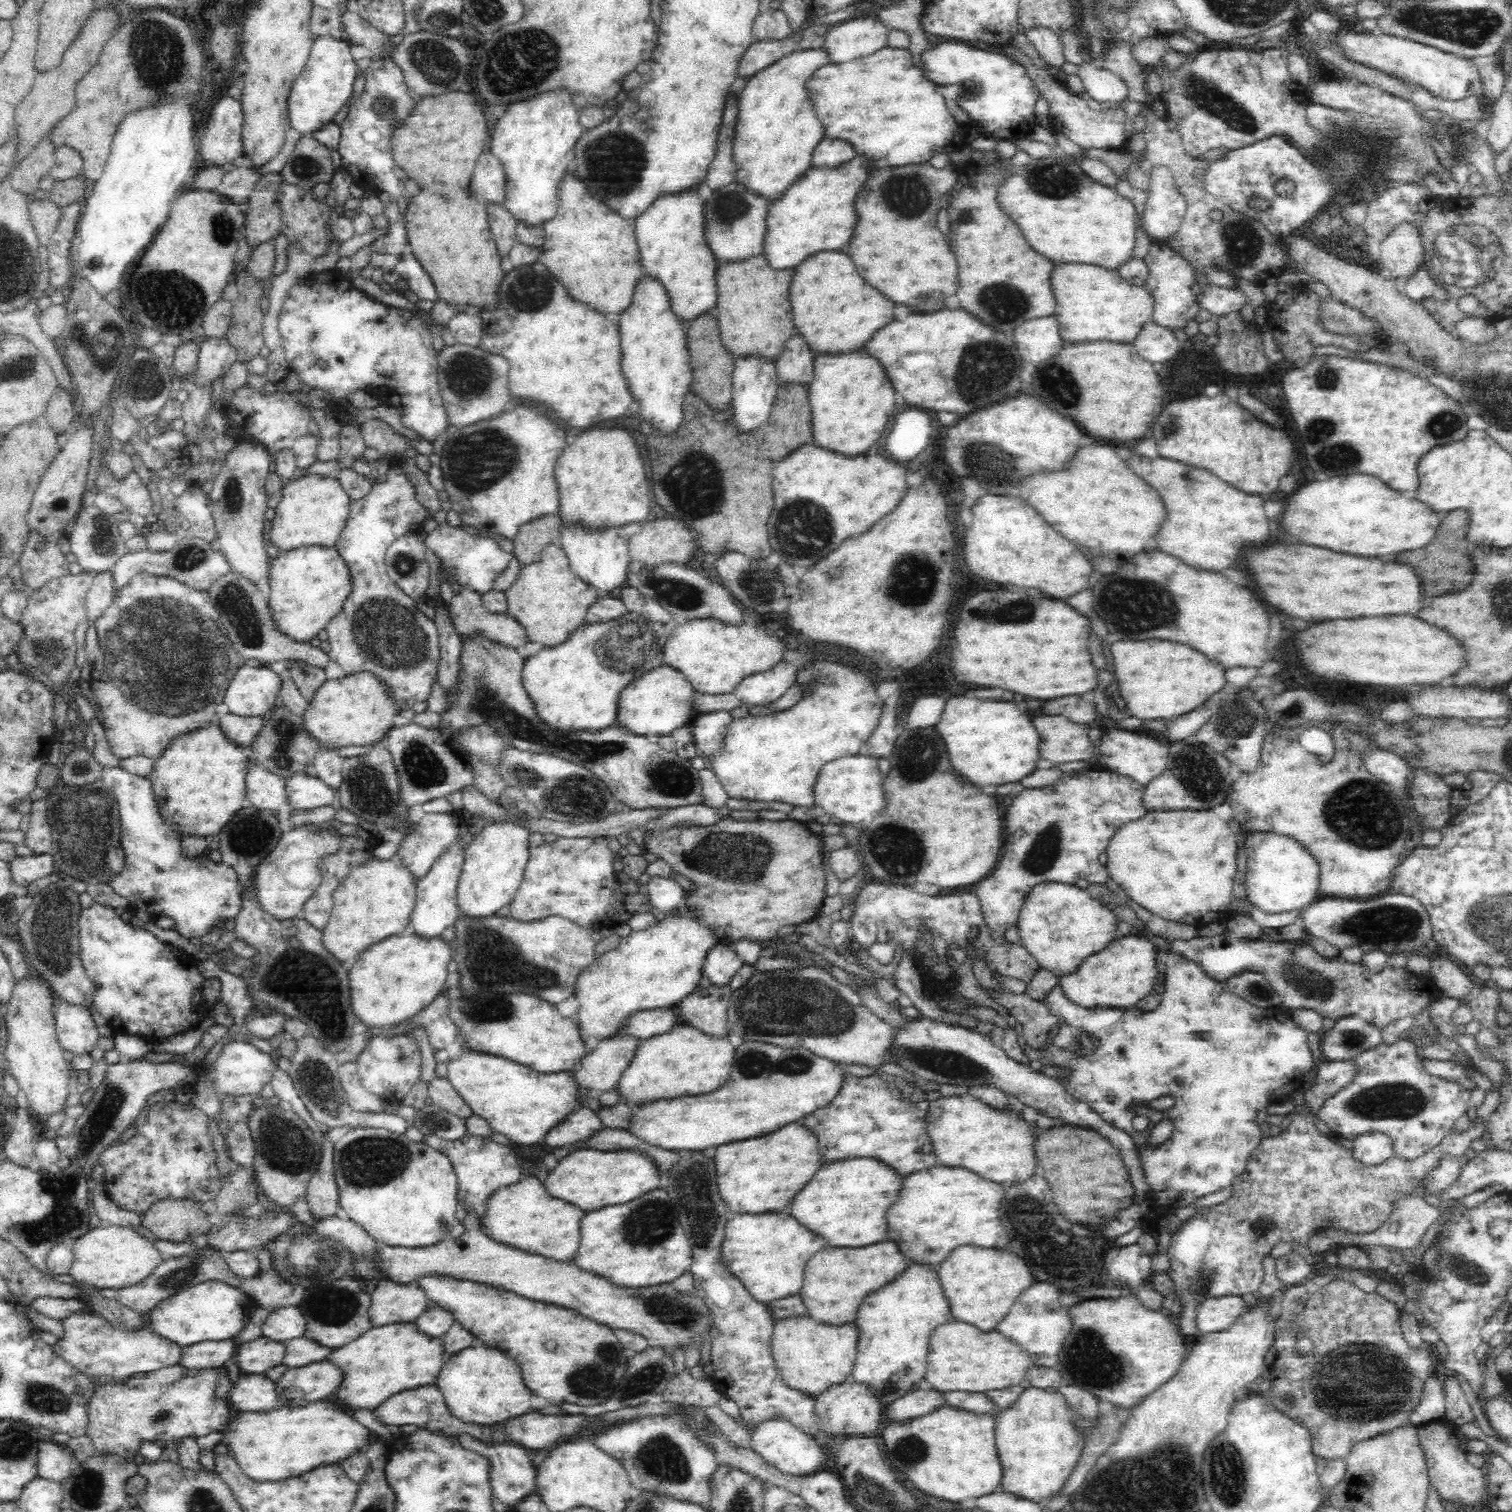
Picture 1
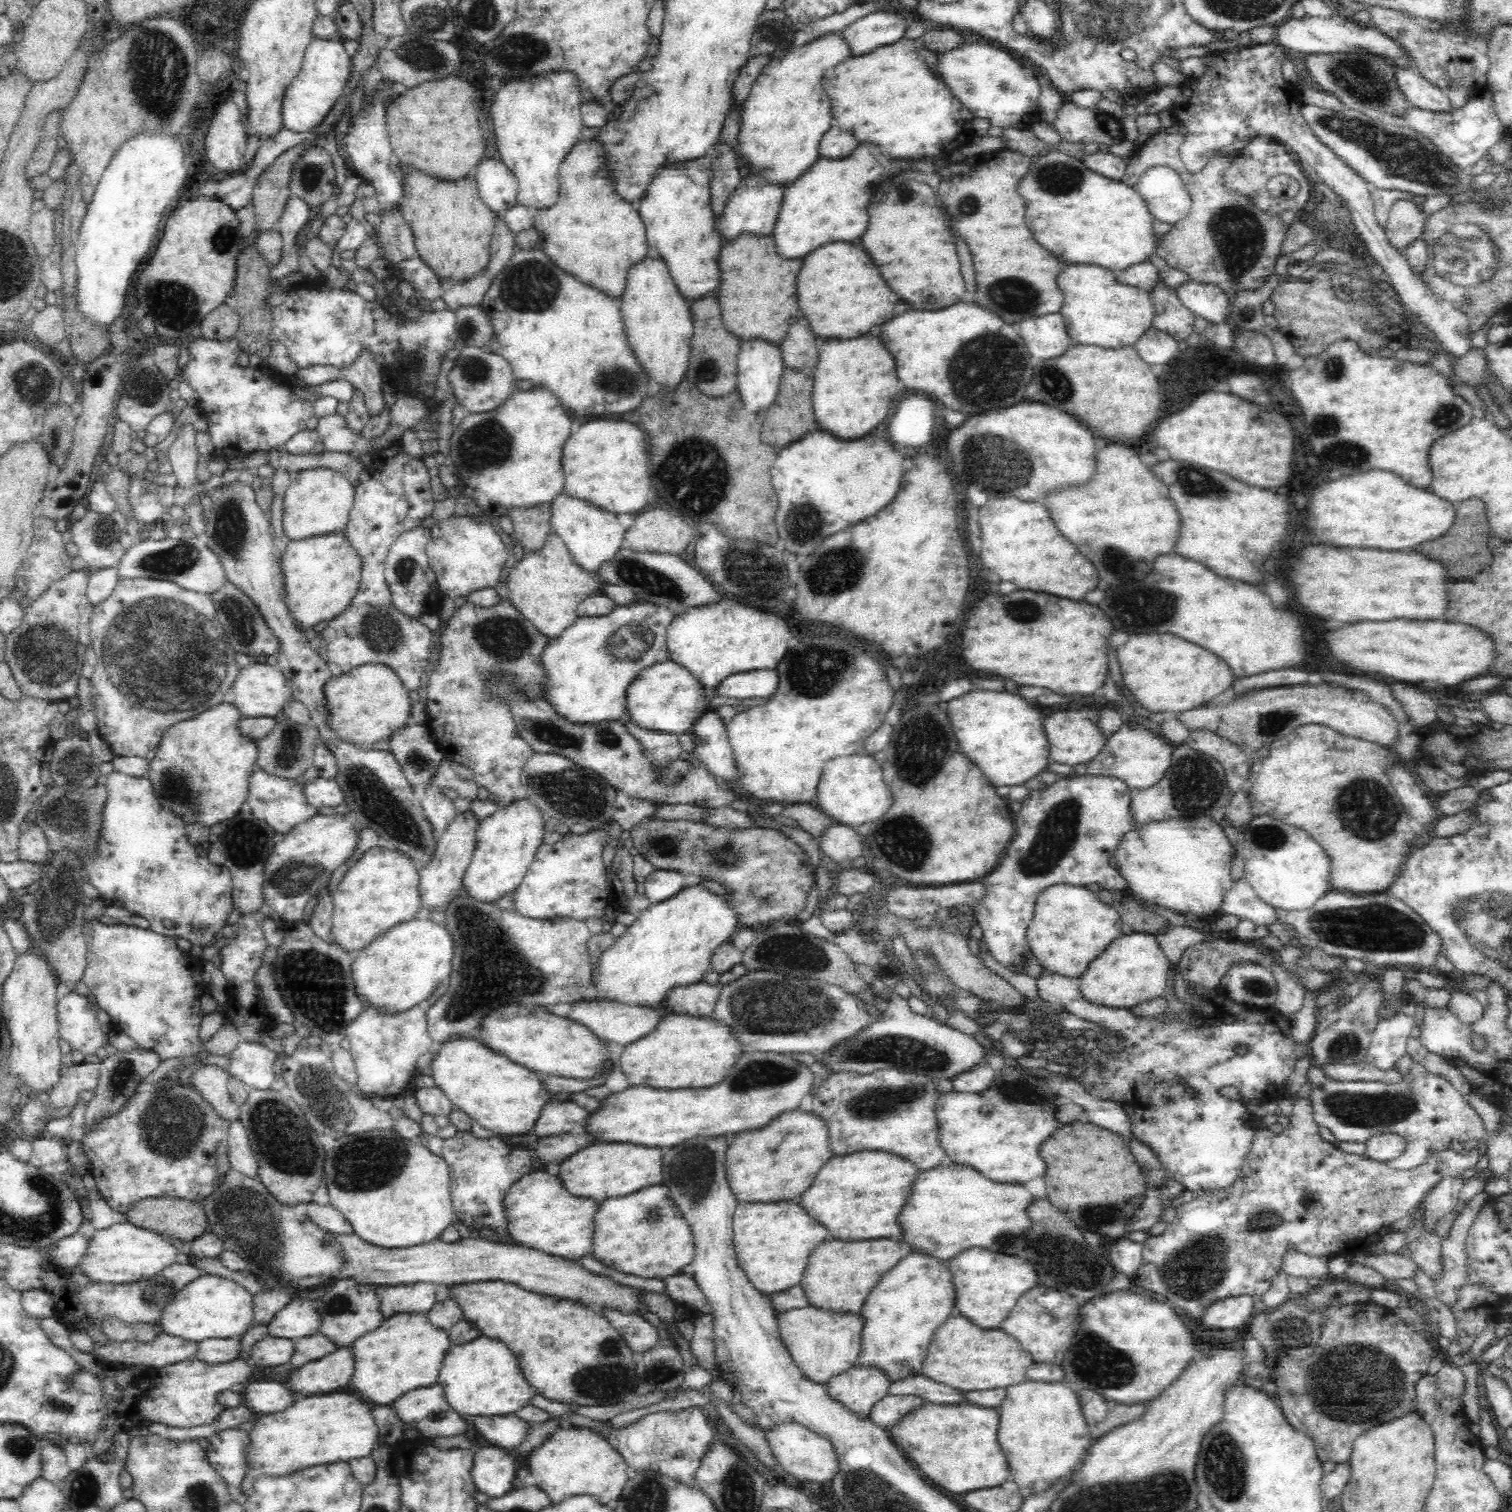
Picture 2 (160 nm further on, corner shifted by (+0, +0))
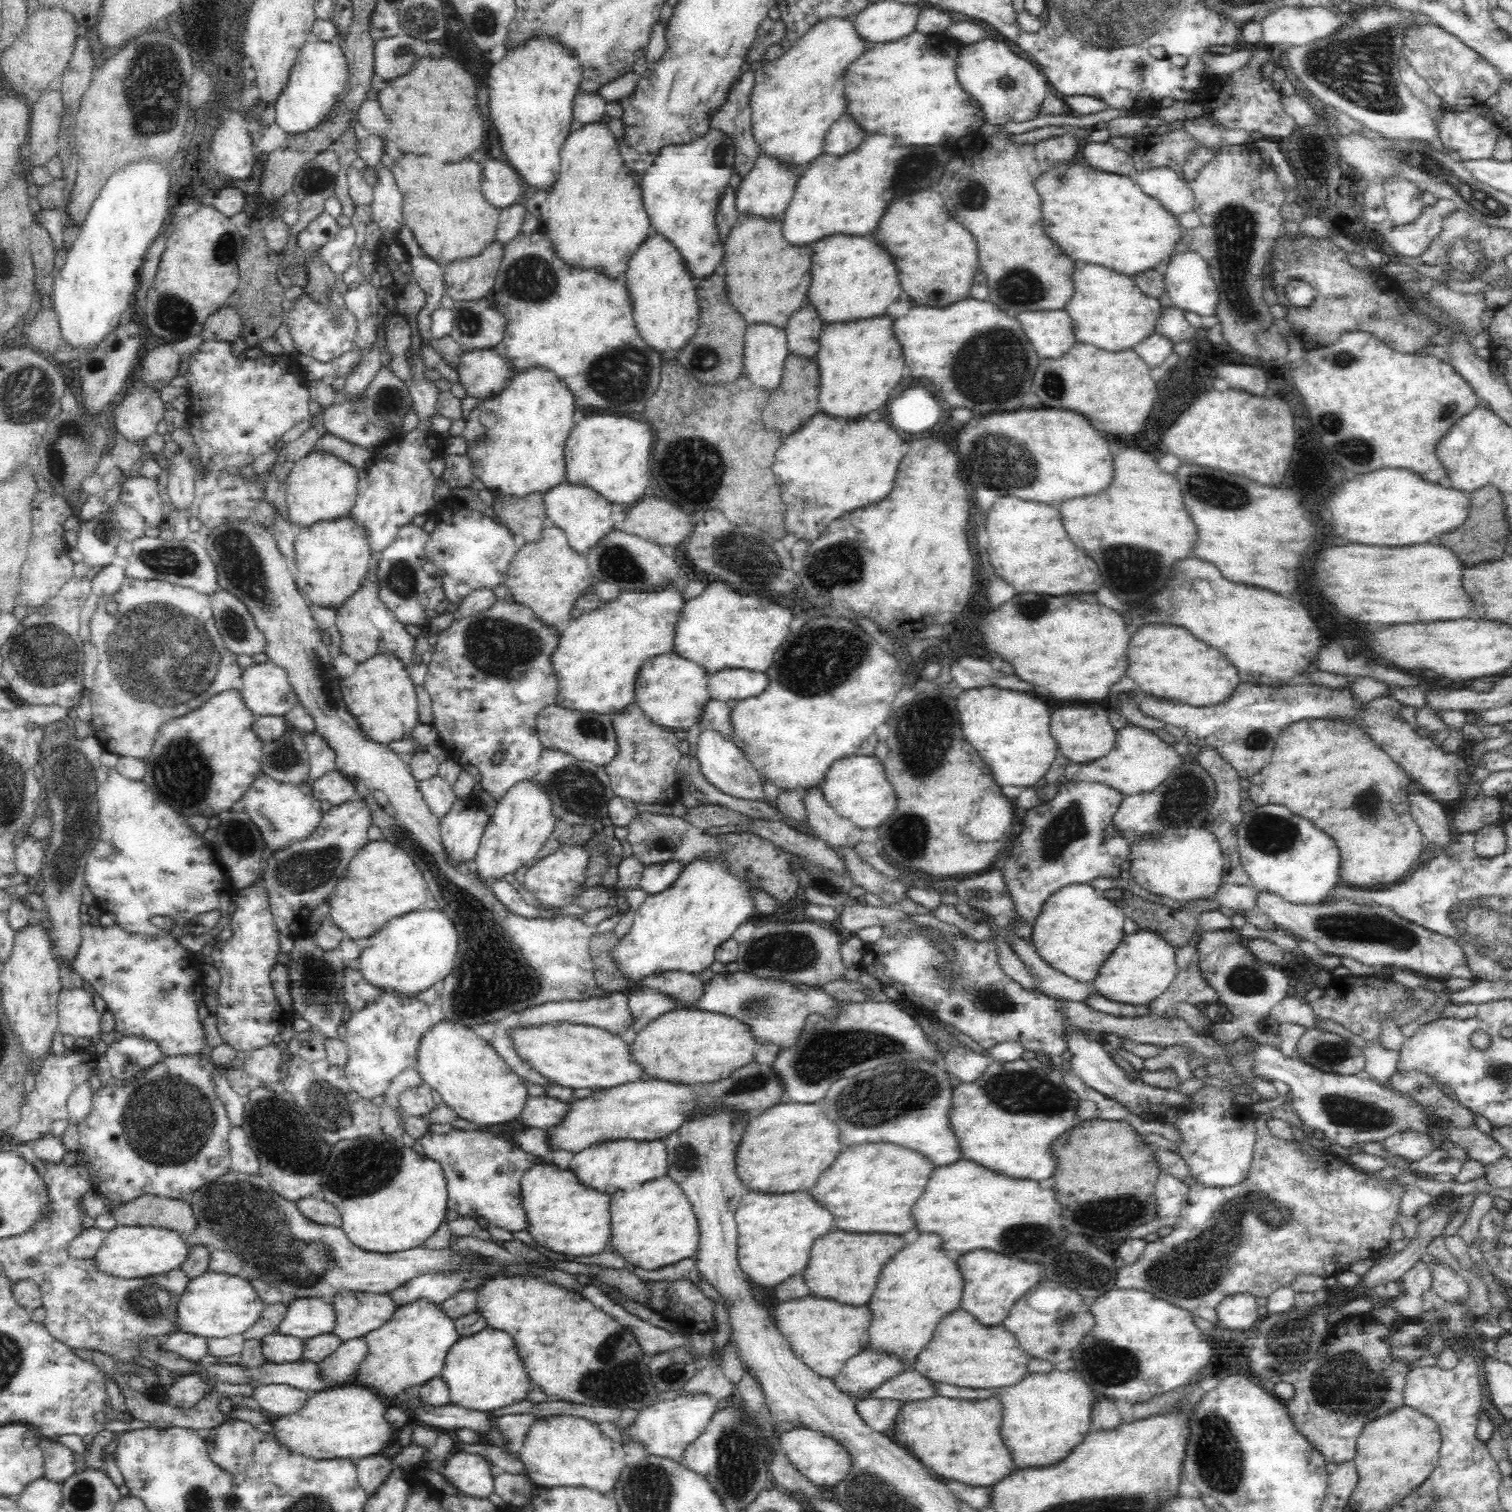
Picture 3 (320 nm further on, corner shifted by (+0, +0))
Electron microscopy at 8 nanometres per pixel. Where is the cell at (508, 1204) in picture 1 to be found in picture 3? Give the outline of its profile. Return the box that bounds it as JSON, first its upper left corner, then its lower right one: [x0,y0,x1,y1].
[520,1163,611,1256]

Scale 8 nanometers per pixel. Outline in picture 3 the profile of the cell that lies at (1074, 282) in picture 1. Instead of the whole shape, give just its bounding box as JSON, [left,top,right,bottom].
[1064,263,1162,352]

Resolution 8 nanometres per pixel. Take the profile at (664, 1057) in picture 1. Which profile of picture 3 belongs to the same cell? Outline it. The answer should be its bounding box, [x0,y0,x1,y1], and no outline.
[627,1009,755,1085]

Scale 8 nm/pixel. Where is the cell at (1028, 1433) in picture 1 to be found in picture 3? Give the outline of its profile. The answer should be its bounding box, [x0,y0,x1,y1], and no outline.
[998,1369,1096,1469]

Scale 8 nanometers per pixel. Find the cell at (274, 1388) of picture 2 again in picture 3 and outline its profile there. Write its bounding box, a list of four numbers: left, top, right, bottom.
[252,1384,310,1417]

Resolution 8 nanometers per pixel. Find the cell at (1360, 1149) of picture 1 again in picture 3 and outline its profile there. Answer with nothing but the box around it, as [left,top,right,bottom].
[1382,1131,1432,1162]

